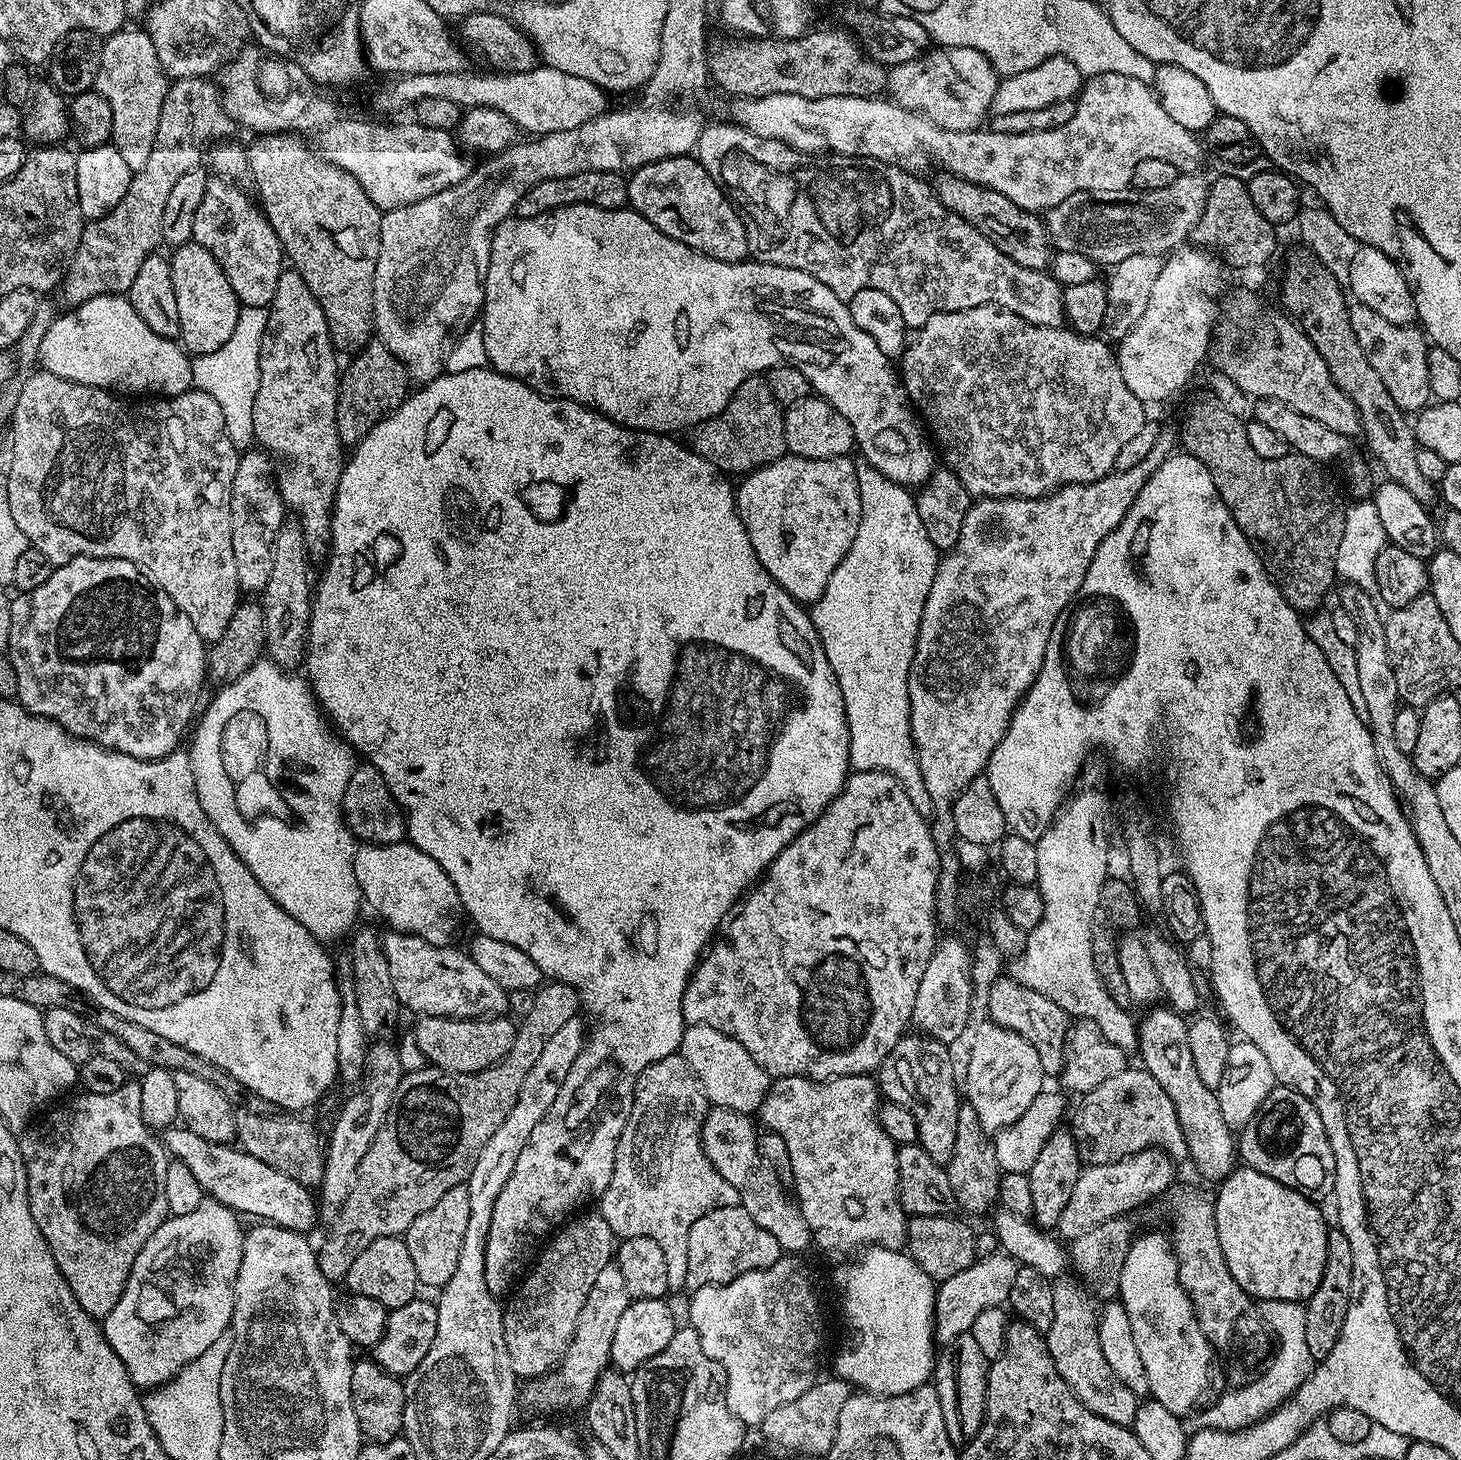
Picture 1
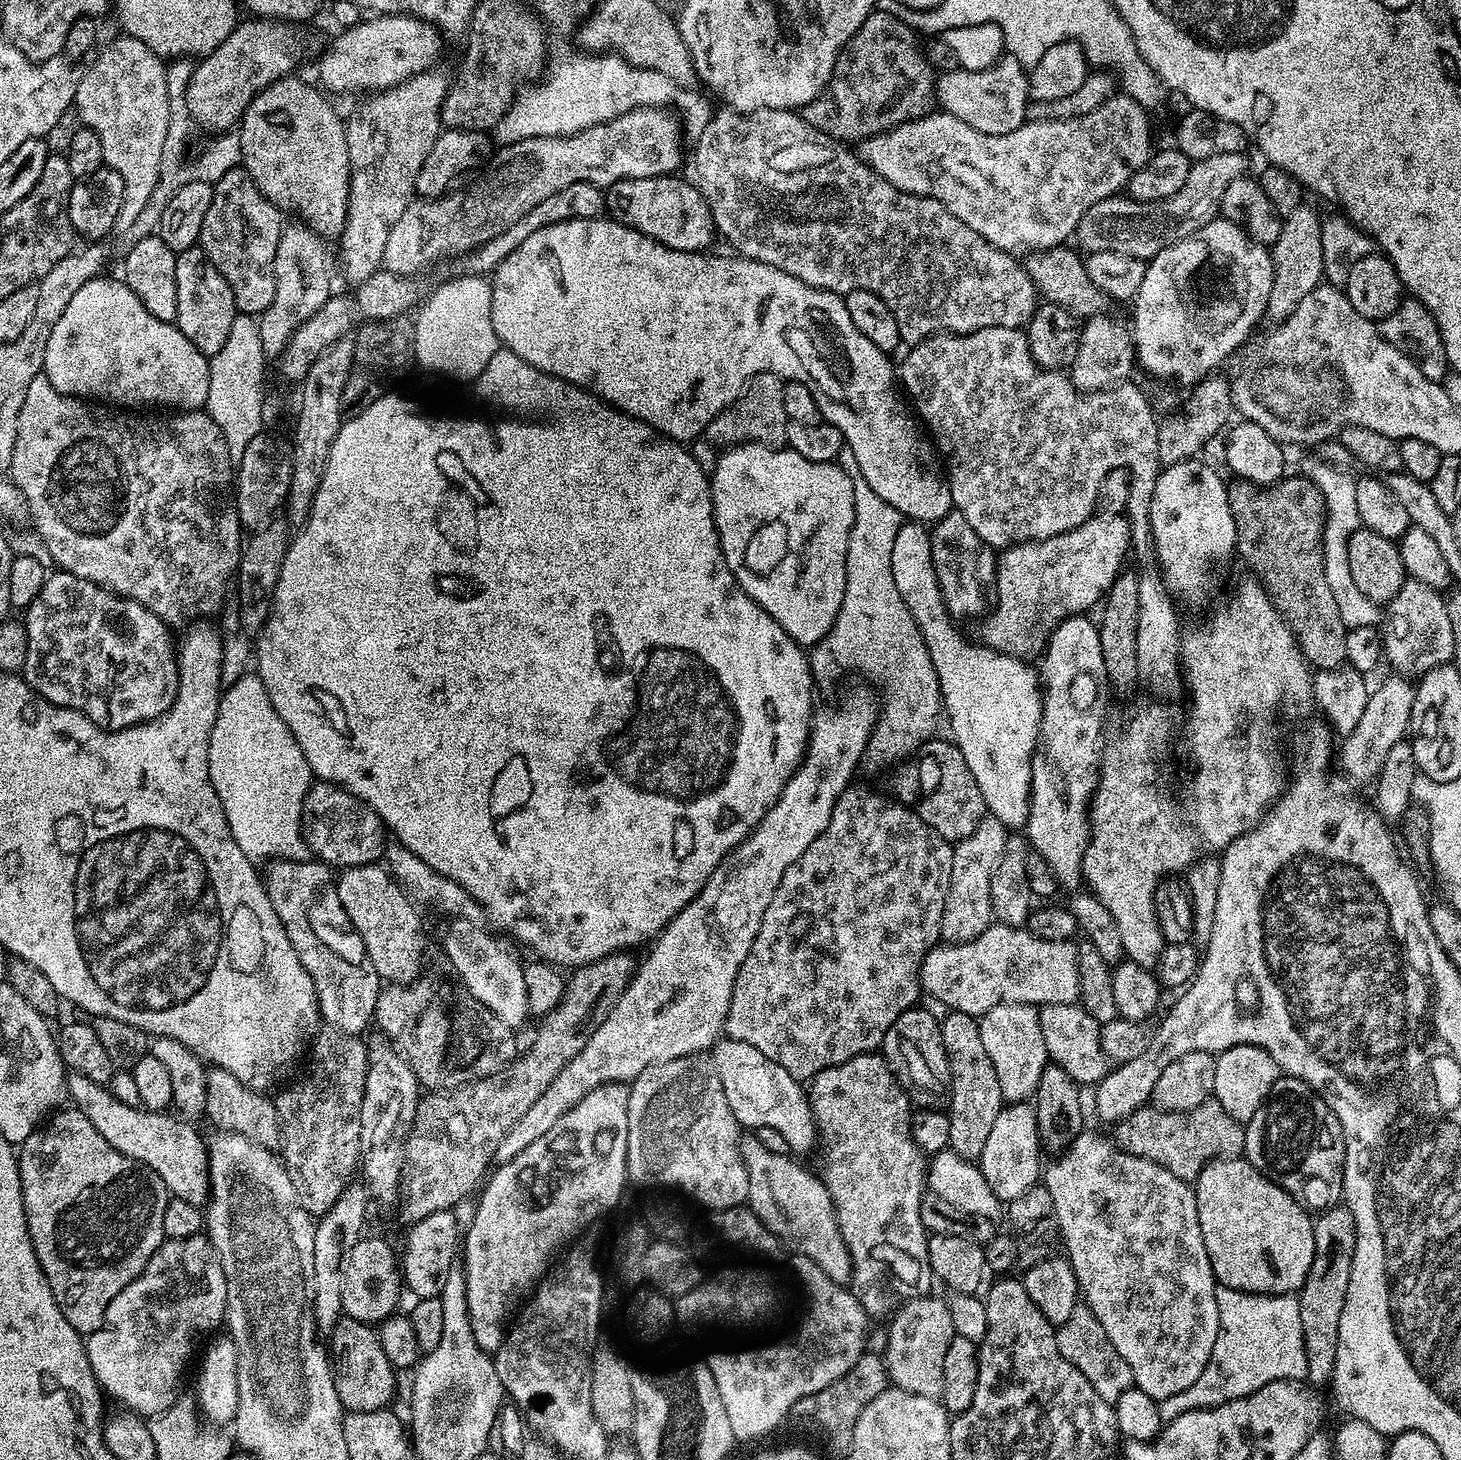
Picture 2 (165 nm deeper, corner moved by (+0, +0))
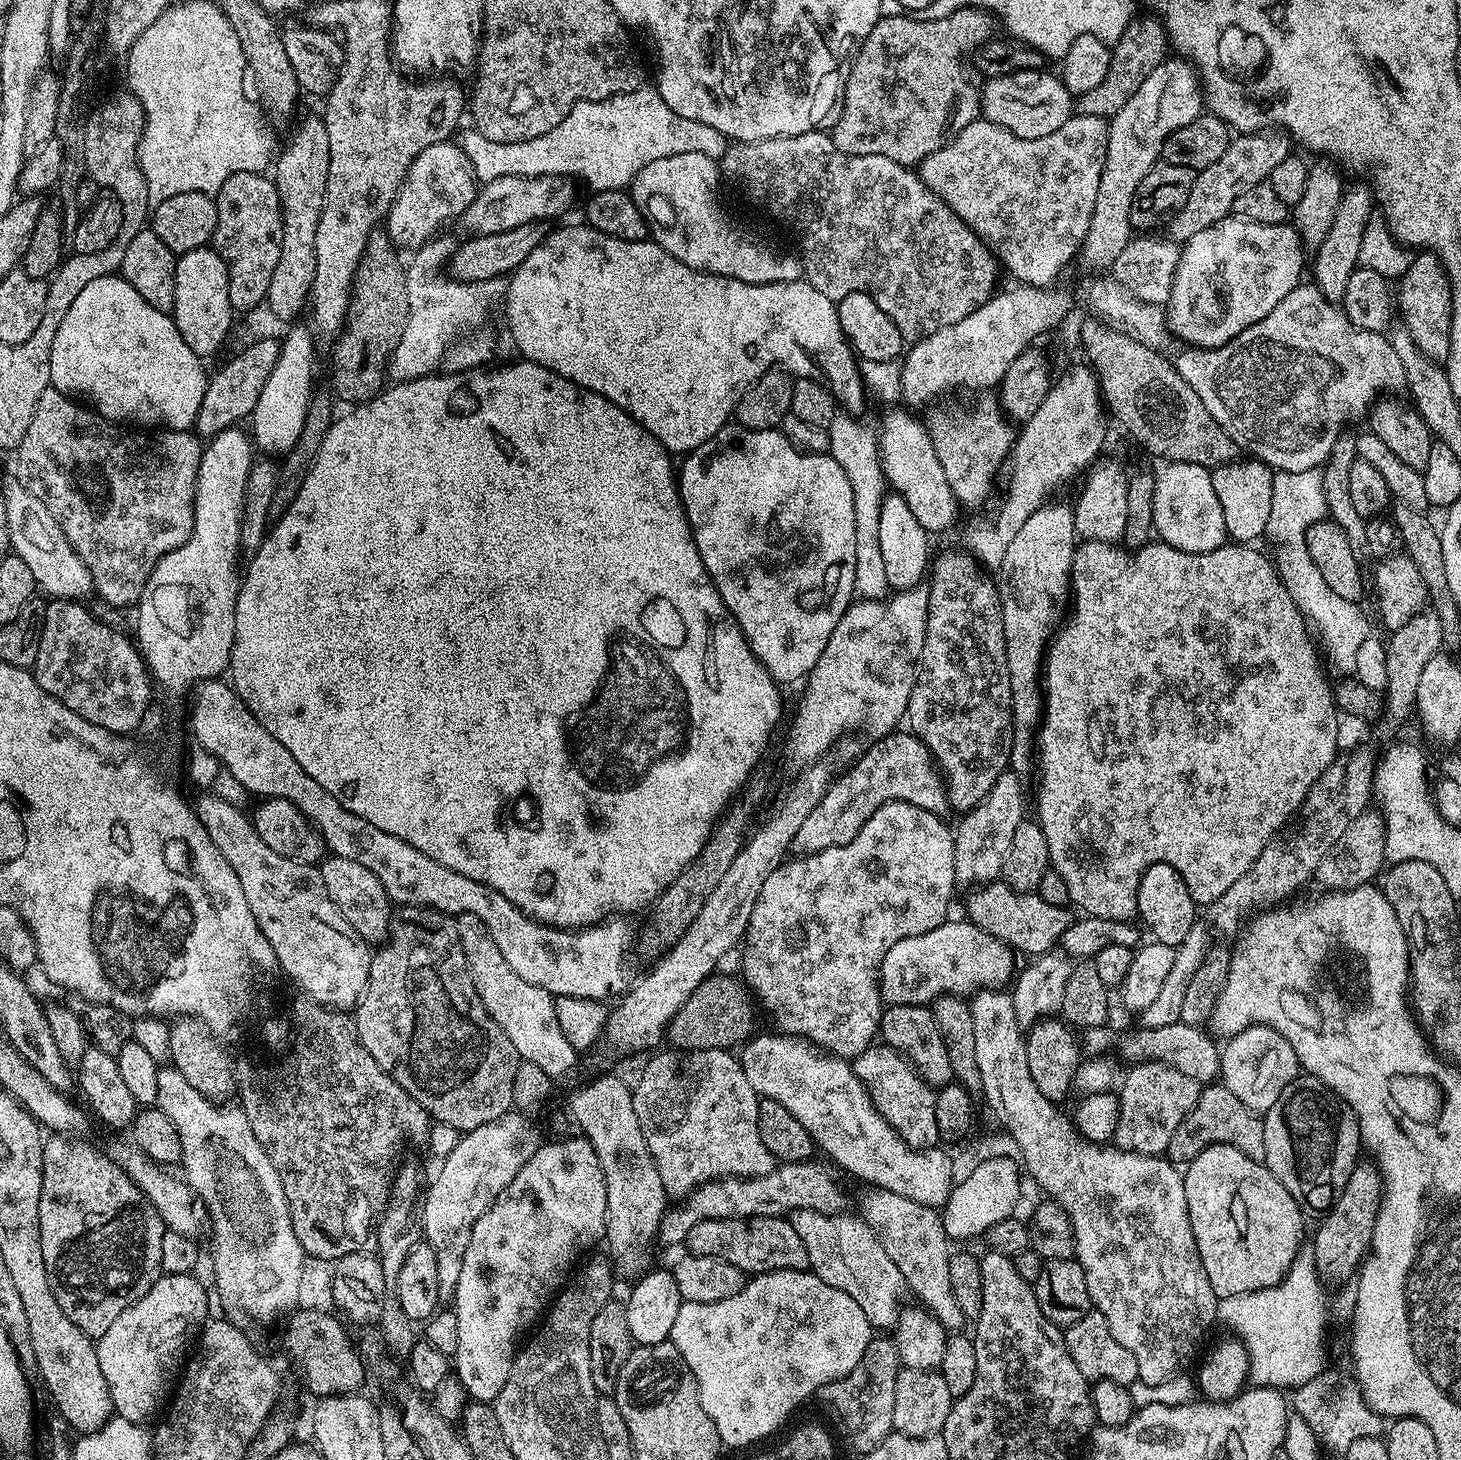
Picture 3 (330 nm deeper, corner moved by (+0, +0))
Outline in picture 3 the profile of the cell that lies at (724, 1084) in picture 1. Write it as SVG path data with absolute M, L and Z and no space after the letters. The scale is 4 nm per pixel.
M869 1187L866 1191L860 1200L859 1215L876 1231L882 1250L886 1250L894 1266L898 1266L898 1274L902 1274L907 1291L911 1295L913 1292L925 1304L923 1307L945 1330L963 1329L960 1327L965 1327L966 1321L950 1286L952 1252L948 1248L948 1232L944 1229L941 1213L930 1206L910 1202L910 1198L902 1198L902 1194L890 1190Z

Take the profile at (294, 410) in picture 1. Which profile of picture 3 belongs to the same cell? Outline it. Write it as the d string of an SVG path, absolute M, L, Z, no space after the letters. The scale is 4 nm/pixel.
M319 115L306 117L293 130L284 153L275 157L275 168L274 179L282 206L282 254L278 254L278 266L274 266L274 278L270 278L266 308L278 319L288 320L303 308L305 311L316 269L314 238L318 218L322 218L330 170L330 134Z

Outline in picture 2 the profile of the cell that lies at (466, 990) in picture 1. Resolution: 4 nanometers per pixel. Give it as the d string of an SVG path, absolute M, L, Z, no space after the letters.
M374 863L346 868L335 877L335 881L338 902L342 902L346 918L350 918L354 930L358 930L381 981L408 984L419 978L423 969L420 967L424 964L424 928L416 913L417 905L397 884L387 867Z

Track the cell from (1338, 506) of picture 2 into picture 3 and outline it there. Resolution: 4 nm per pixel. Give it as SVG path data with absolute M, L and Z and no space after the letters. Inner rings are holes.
M1320 468L1298 470L1297 472L1277 472L1272 474L1272 489L1270 490L1270 518L1266 521L1264 536L1272 543L1276 551L1274 563L1279 576L1287 577L1288 567L1292 564L1296 552L1296 568L1300 571L1300 581L1291 585L1292 597L1298 610L1304 615L1305 621L1314 625L1315 635L1319 643L1324 643L1323 651L1329 665L1333 664L1340 674L1354 673L1354 665L1362 642L1370 635L1368 616L1360 609L1361 605L1354 600L1342 598L1330 590L1326 578L1322 578L1322 570L1314 566L1314 558L1306 552L1306 530L1314 526L1314 522L1328 516L1326 494L1322 490L1323 471ZM1313 620L1313 621L1312 621ZM1316 623L1316 628L1315 624ZM1320 635L1320 636L1319 636ZM1321 640L1321 641L1320 641ZM1328 651L1328 656L1327 652ZM1329 660L1329 661L1328 661Z

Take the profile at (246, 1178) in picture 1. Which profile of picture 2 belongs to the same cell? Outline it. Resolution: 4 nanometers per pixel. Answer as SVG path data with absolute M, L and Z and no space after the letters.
M69 1071L67 1073L67 1099L90 1122L94 1122L94 1130L114 1146L126 1158L134 1158L139 1164L146 1165L166 1186L169 1197L177 1196L182 1202L199 1204L208 1203L208 1149L205 1137L199 1136L191 1128L189 1121L168 1116L167 1111L149 1112L141 1106L126 1106L114 1098L114 1094L108 1091L105 1085L98 1082L90 1082L86 1074L78 1074Z

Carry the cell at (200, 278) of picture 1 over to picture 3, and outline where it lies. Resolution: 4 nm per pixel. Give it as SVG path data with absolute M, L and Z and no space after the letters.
M205 246L183 253L177 259L174 270L174 306L170 313L178 326L178 334L201 358L209 358L224 344L228 331L232 328L234 309L230 306L230 282L226 262L216 253L216 249Z

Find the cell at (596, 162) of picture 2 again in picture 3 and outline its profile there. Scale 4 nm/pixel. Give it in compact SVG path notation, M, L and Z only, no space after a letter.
M507 176L506 178L494 178L487 181L477 191L474 202L465 210L462 223L469 228L469 233L477 236L486 234L498 234L506 230L514 230L514 226L531 224L533 222L543 221L544 216L560 216L572 204L576 192L572 189L573 181L562 176Z

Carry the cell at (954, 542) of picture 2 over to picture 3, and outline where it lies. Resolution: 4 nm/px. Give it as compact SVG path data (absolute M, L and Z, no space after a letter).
M967 551L944 552L935 557L930 570L932 584L927 587L926 642L922 646L916 685L910 694L906 713L907 727L930 750L944 778L948 803L960 814L981 804L1012 759L1014 717L1002 606L997 585L993 581L991 584L983 574L981 565Z

